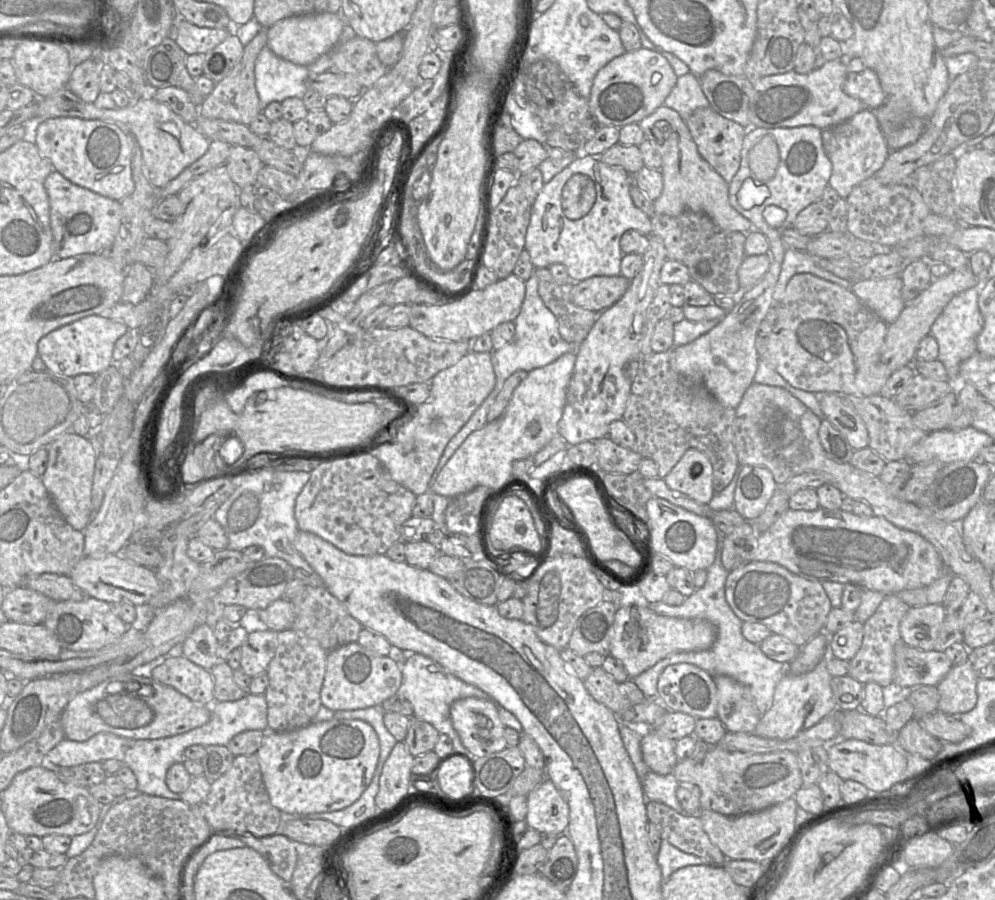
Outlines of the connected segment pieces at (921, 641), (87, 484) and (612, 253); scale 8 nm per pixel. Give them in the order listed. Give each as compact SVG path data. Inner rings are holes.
M942 604L910 607L899 626L902 642L923 651L935 650L945 617L946 612Z
M72 430L66 431L46 446L47 468L42 482L56 509L75 530L84 531L93 517L92 484L96 464L96 451L90 439Z
M575 153L577 158L544 184L535 198L525 236L525 250L528 251L535 269L548 268L552 264L560 263L567 268L568 274L576 282L594 276L621 275L621 236L631 229L645 236L651 235L651 220L632 201L630 187L634 184L633 175L620 166L605 164L599 156Z

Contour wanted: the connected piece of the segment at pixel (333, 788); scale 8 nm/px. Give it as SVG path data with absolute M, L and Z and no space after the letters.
M333 719L289 732L266 732L256 755L274 807L289 814L324 813L342 810L362 795L377 767L380 744L369 723Z

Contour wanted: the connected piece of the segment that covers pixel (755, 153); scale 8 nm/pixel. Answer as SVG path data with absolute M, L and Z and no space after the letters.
M771 135L761 137L748 153L748 165L755 177L766 182L776 173L780 162L780 152Z

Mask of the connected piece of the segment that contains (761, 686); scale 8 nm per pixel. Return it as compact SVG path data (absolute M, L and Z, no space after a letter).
M716 528L717 550L711 566L707 568L707 579L703 587L697 589L691 596L686 597L683 604L670 606L665 603L649 603L648 607L655 613L677 619L706 619L717 628L717 637L713 645L703 651L684 651L670 654L658 661L632 679L646 698L658 699L657 684L663 670L672 664L689 663L705 670L712 677L729 676L746 686L760 715L766 713L772 706L775 688L781 678L787 673L787 665L774 661L764 655L758 644L747 641L741 632L742 621L734 614L725 598L725 582L728 571L723 567L721 553L724 534Z

